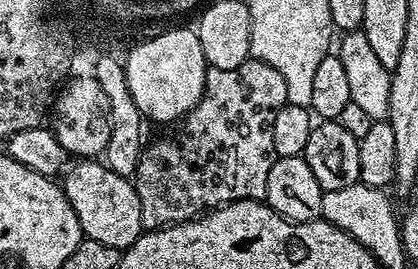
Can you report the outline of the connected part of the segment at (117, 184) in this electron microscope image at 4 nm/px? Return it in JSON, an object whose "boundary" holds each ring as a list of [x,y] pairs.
{"boundary":[[[79,160],[66,167],[61,178],[61,185],[73,212],[77,212],[77,220],[83,229],[84,238],[92,238],[100,244],[109,244],[109,248],[117,248],[119,251],[128,250],[134,242],[144,233],[141,224],[141,200],[137,200],[135,183],[131,178],[117,176],[102,161],[99,160]]]}

